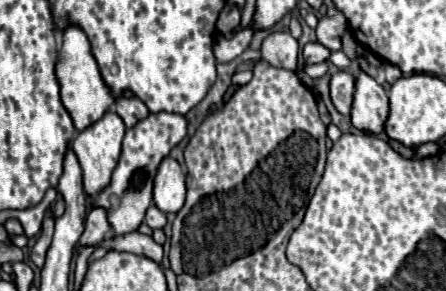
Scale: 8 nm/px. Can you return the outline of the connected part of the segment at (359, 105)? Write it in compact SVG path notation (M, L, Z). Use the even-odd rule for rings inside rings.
M360 73L356 79L356 93L352 105L352 125L366 133L382 133L388 119L388 95L374 77Z

